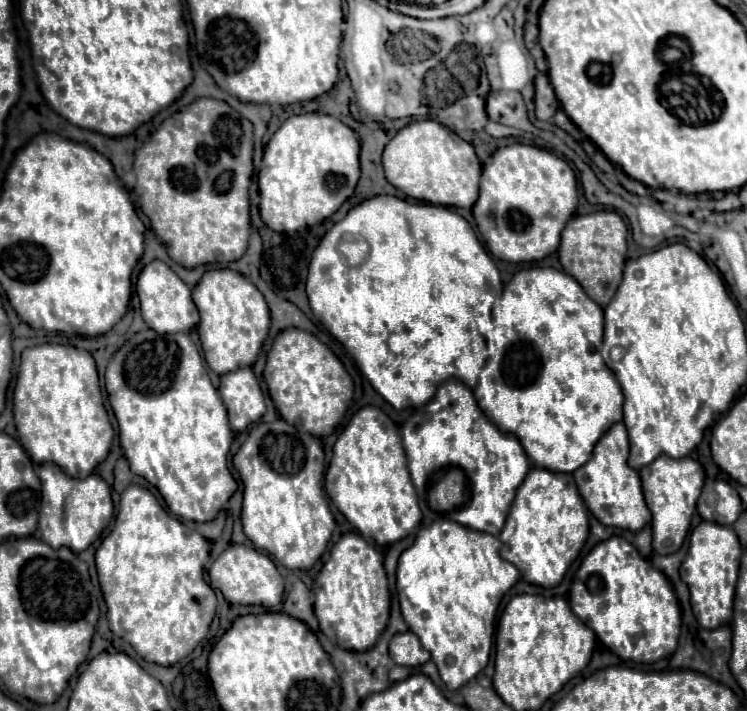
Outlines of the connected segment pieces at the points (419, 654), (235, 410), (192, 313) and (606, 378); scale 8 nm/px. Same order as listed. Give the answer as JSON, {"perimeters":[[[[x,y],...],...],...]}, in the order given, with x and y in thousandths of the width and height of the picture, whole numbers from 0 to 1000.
{"perimeters":[[[[539,889],[529,892],[523,906],[521,906],[521,920],[534,937],[564,937],[577,928],[577,920],[566,914],[561,897],[553,889]]],[[[320,518],[296,529],[293,554],[307,579],[307,596],[315,608],[328,605],[355,582],[349,543],[336,518]]],[[[205,366],[189,380],[183,394],[183,414],[189,422],[191,450],[213,470],[253,467],[266,456],[266,436],[256,419],[256,405],[216,366]]],[[[743,377],[697,380],[663,422],[660,464],[649,470],[649,478],[657,492],[657,504],[652,504],[633,551],[652,588],[657,588],[657,594],[671,605],[695,610],[695,622],[700,622],[711,653],[719,658],[764,667],[788,650],[797,622],[823,594],[834,591],[831,543],[805,504],[807,433],[797,428],[780,411],[775,397],[756,383]]]]}

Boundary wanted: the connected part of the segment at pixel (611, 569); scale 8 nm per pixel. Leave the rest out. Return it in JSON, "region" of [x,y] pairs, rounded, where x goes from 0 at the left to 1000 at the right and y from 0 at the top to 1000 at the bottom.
{"region":[[[831,754],[802,762],[788,776],[770,807],[762,850],[770,866],[831,928],[871,934],[898,923],[906,911],[912,858],[901,824]]]}

